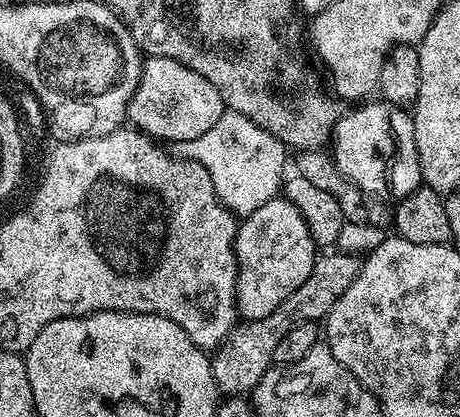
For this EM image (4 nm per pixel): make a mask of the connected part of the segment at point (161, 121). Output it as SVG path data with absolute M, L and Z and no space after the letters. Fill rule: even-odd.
M168 58L146 59L155 70L143 70L147 74L155 74L151 78L151 86L143 86L143 90L135 89L131 101L135 106L151 106L151 114L147 114L147 128L142 133L150 135L152 130L159 130L159 140L177 141L194 140L203 132L213 128L224 114L223 97L197 72L185 68L177 60ZM155 82L167 82L167 86L155 86Z

